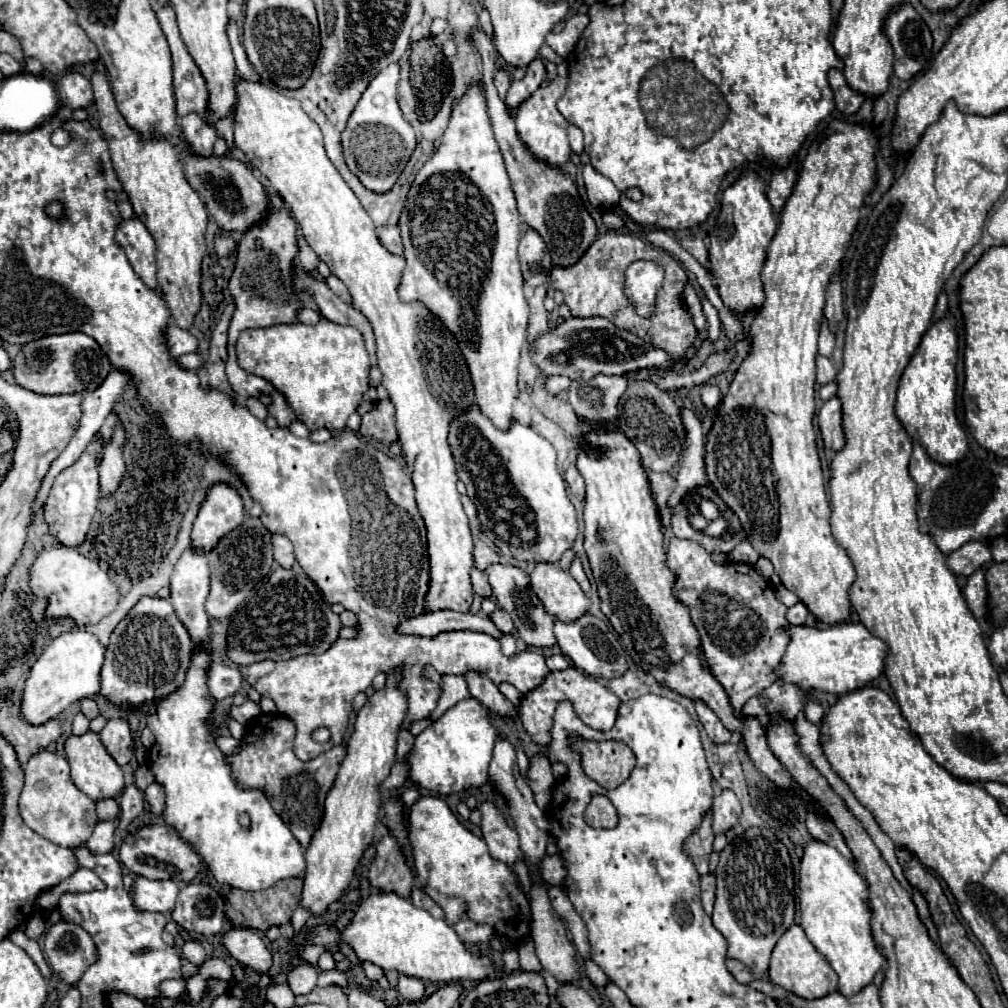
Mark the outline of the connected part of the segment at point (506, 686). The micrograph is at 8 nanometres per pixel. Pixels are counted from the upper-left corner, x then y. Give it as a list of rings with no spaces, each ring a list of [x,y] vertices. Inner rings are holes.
[[[502,683],[499,686],[499,690],[506,696],[513,704],[514,706],[519,706],[520,705],[520,700],[522,700],[522,694],[514,688],[509,683]]]

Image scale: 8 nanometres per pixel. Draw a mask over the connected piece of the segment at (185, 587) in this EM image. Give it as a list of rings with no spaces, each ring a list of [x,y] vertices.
[[[188,546],[182,552],[182,556],[178,558],[174,572],[170,576],[170,602],[176,610],[176,614],[182,618],[184,626],[188,628],[196,648],[202,648],[208,642],[208,618],[206,618],[206,610],[204,610],[208,592],[210,592],[210,572],[208,572],[206,554],[194,546]]]

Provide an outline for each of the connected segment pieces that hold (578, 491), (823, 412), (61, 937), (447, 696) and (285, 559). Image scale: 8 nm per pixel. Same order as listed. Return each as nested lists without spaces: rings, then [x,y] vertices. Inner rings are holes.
[[[570,466],[564,472],[564,480],[568,484],[568,494],[572,494],[572,496],[584,496],[584,478],[580,476],[580,472],[578,472],[576,466]]]
[[[834,396],[818,412],[818,426],[824,440],[824,448],[830,448],[834,452],[842,450],[844,446],[844,434],[842,434],[842,410],[840,400]]]
[[[60,920],[46,934],[44,954],[66,984],[76,984],[86,966],[96,960],[96,946],[82,926]]]
[[[436,676],[436,682],[442,686],[442,696],[438,700],[438,706],[436,706],[434,714],[430,716],[432,720],[438,720],[456,702],[460,702],[464,698],[470,698],[468,686],[466,686],[462,676]]]
[[[272,534],[272,550],[274,550],[274,560],[282,568],[292,568],[294,566],[294,562],[296,562],[294,546],[292,546],[292,542],[286,536]]]

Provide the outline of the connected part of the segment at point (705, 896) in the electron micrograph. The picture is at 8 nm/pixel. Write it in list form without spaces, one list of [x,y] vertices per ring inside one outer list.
[[[706,874],[700,878],[700,890],[702,890],[702,906],[706,914],[712,914],[714,906],[714,892],[716,892],[716,880],[712,874]]]

